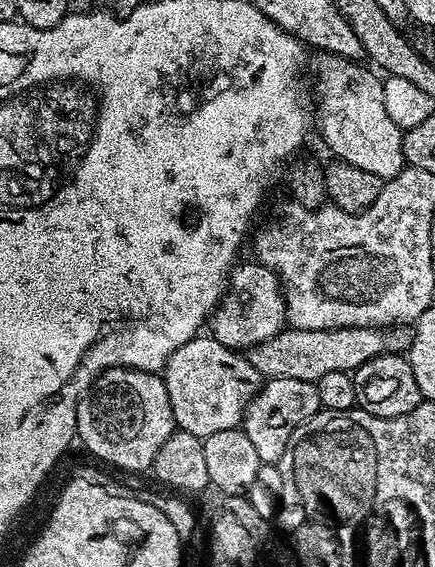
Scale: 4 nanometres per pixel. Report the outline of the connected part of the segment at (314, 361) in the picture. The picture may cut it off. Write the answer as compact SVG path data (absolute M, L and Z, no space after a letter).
M388 325L386 329L376 329L375 327L347 327L346 329L295 329L286 327L282 329L279 335L275 335L271 339L267 339L267 343L259 343L254 349L248 350L247 356L251 367L255 367L255 371L261 373L265 379L303 379L304 381L312 381L316 383L319 379L323 379L323 375L328 375L331 371L343 371L344 373L352 373L363 363L367 363L371 359L375 359L384 353L396 353L398 355L408 354L411 343L413 342L413 331L408 325Z

